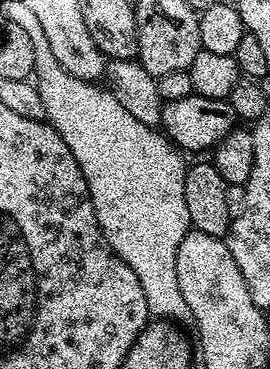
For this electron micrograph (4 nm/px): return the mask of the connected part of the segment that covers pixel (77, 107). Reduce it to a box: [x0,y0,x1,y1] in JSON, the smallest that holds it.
[31,36,191,320]

